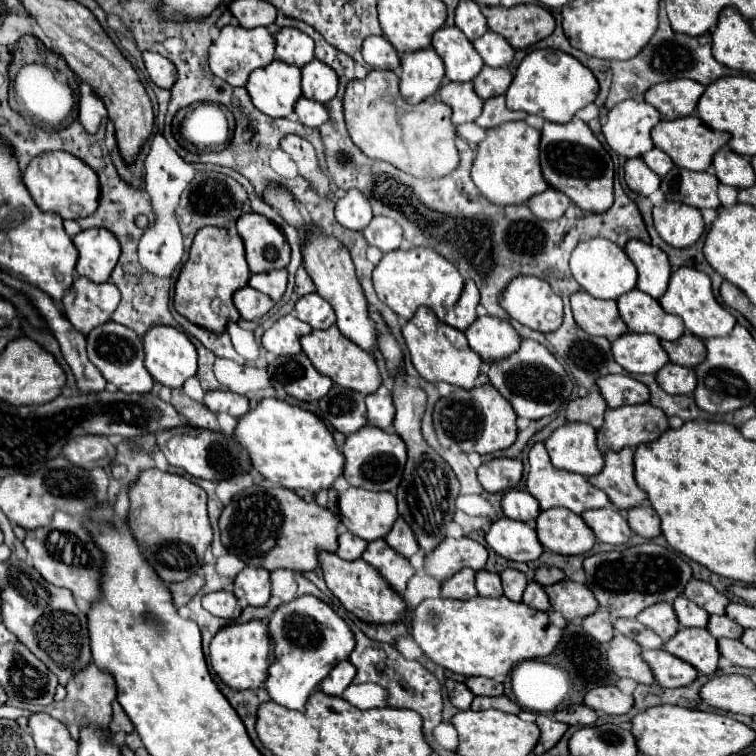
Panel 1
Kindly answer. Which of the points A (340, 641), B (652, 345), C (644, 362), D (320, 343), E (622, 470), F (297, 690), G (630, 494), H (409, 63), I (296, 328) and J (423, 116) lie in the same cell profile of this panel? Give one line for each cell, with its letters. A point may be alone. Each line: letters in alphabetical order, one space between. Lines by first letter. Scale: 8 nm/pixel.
A F
B C
D
E G
H
I
J

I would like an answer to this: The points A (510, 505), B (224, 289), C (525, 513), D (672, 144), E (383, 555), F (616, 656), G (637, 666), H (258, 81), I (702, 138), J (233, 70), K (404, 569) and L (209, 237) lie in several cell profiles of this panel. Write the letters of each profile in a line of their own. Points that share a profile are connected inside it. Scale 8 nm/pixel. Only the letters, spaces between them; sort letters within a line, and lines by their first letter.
A C
B L
D I
E K
F G
H
J

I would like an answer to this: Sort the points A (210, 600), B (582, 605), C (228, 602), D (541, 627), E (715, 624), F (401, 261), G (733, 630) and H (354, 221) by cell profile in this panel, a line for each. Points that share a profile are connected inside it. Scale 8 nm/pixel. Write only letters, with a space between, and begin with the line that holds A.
A C
B
D
E G
F
H

